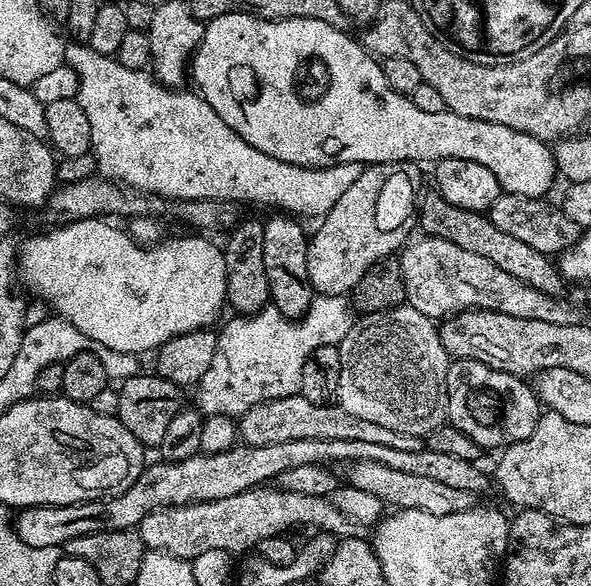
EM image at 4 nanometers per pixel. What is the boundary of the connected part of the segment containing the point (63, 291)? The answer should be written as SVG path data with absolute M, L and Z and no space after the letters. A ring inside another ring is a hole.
M94 218L92 220L71 220L62 223L60 226L53 226L50 232L41 232L38 236L33 236L24 245L20 245L17 253L16 271L19 273L19 280L26 284L31 291L34 292L38 301L44 302L56 315L65 320L69 320L76 330L82 332L87 339L93 344L102 344L111 350L123 350L134 354L142 354L141 352L152 353L161 345L168 342L171 338L175 338L179 334L187 334L194 332L200 328L208 329L209 324L221 312L221 304L226 303L225 298L225 254L220 247L217 248L209 240L204 240L204 235L189 234L193 236L177 236L174 240L168 238L162 239L160 242L144 245L138 244L124 227L116 228L116 223L110 222L105 218Z

